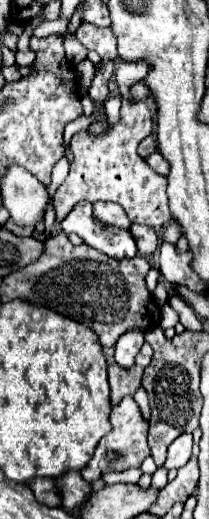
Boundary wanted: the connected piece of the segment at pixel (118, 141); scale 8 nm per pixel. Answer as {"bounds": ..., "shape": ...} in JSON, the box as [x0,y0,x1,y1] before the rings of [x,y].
{"bounds":[54,98,172,228],"shape":[[[122,98],[120,114],[120,122],[116,126],[108,126],[106,134],[90,136],[82,130],[72,138],[70,148],[74,152],[74,160],[70,164],[70,174],[54,194],[56,222],[62,222],[78,202],[94,204],[98,200],[120,204],[134,224],[160,228],[172,220],[166,196],[166,178],[156,174],[136,152],[138,144],[152,134],[154,114],[144,102],[134,104],[130,98]]]}

